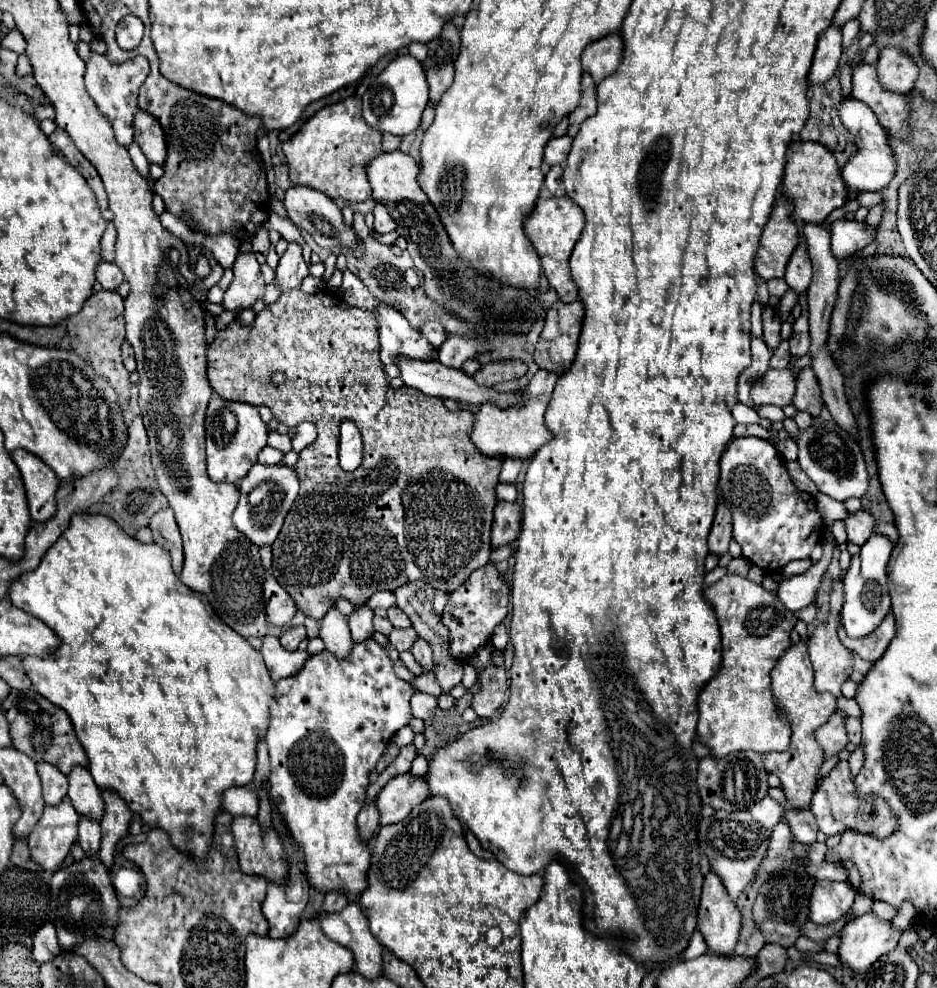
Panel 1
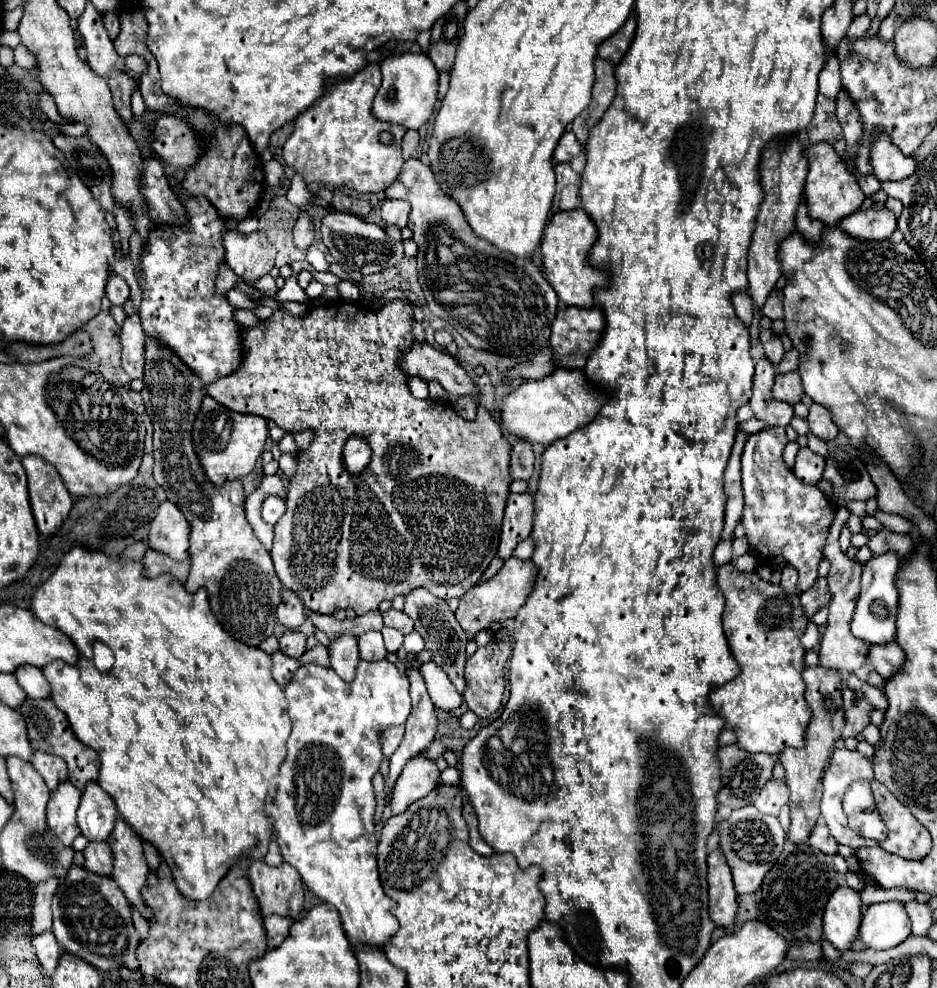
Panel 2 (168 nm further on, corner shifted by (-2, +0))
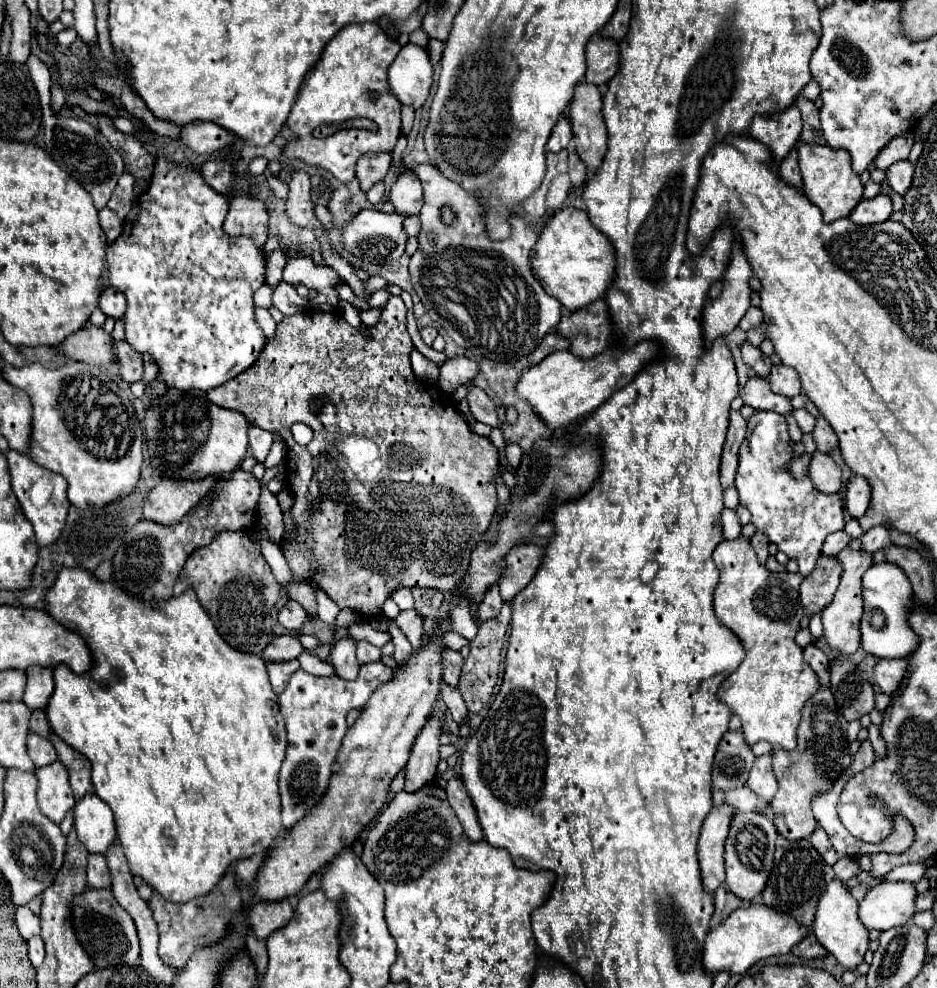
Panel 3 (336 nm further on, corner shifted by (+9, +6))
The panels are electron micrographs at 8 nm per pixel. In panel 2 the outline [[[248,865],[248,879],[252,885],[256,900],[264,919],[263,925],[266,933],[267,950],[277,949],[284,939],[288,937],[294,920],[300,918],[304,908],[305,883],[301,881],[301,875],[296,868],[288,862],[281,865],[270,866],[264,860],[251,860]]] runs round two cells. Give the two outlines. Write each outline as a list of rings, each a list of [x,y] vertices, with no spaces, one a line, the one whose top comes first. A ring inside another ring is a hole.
[[[251,860],[250,862],[247,876],[256,900],[259,902],[263,919],[266,920],[269,915],[280,915],[298,920],[304,908],[306,886],[301,881],[301,875],[296,868],[293,868],[288,862],[282,862],[277,866],[270,866],[264,860]]]
[[[269,915],[264,920],[264,930],[266,933],[267,950],[277,949],[284,939],[288,937],[291,925],[294,920],[290,917],[282,917],[280,915]]]

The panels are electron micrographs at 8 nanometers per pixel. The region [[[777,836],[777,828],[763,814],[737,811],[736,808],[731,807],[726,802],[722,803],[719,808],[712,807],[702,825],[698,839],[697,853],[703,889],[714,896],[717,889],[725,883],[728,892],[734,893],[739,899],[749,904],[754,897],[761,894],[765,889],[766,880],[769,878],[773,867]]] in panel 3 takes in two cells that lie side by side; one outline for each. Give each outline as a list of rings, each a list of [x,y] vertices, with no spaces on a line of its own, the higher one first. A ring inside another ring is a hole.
[[[726,802],[719,808],[711,808],[698,839],[698,862],[703,889],[714,896],[717,889],[726,882],[724,866],[724,844],[730,819],[736,808]]]
[[[735,810],[724,844],[724,866],[726,869],[726,889],[749,904],[765,889],[766,880],[773,867],[777,828],[772,821],[758,812]]]

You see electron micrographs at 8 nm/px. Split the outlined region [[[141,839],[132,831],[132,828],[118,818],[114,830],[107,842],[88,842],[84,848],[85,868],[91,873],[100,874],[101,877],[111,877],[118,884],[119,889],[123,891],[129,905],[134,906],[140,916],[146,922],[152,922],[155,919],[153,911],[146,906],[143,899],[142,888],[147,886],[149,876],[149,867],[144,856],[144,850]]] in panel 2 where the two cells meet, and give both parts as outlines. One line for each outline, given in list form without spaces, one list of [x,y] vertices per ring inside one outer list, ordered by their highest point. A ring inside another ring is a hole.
[[[118,818],[107,843],[113,853],[111,879],[114,879],[123,891],[129,905],[134,906],[146,922],[152,922],[155,915],[146,906],[142,893],[142,888],[147,886],[150,879],[150,871],[141,839],[123,819]]]
[[[88,842],[84,848],[85,868],[101,877],[111,877],[113,872],[113,853],[107,842]]]

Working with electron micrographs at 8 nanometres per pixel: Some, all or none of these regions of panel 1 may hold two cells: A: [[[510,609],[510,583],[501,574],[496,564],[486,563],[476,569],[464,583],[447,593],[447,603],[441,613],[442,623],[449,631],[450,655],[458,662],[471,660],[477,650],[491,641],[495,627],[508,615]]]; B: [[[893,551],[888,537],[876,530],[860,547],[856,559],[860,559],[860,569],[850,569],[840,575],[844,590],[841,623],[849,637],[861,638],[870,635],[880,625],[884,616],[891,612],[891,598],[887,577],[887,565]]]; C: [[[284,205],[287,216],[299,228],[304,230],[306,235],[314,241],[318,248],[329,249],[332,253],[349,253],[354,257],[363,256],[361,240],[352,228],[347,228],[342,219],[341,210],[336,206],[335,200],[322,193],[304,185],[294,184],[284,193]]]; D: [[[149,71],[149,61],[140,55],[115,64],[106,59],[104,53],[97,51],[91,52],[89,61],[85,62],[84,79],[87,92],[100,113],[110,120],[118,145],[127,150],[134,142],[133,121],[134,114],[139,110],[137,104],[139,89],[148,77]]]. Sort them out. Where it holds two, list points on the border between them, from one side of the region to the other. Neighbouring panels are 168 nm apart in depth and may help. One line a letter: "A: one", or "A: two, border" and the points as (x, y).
A: one
B: one
C: one
D: one

